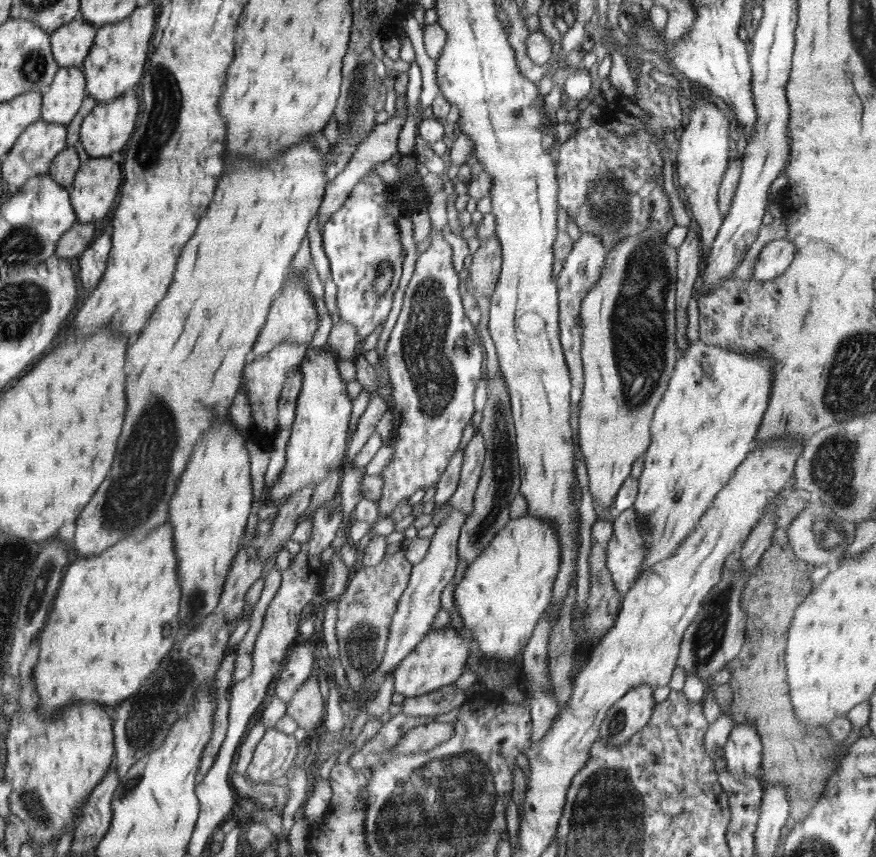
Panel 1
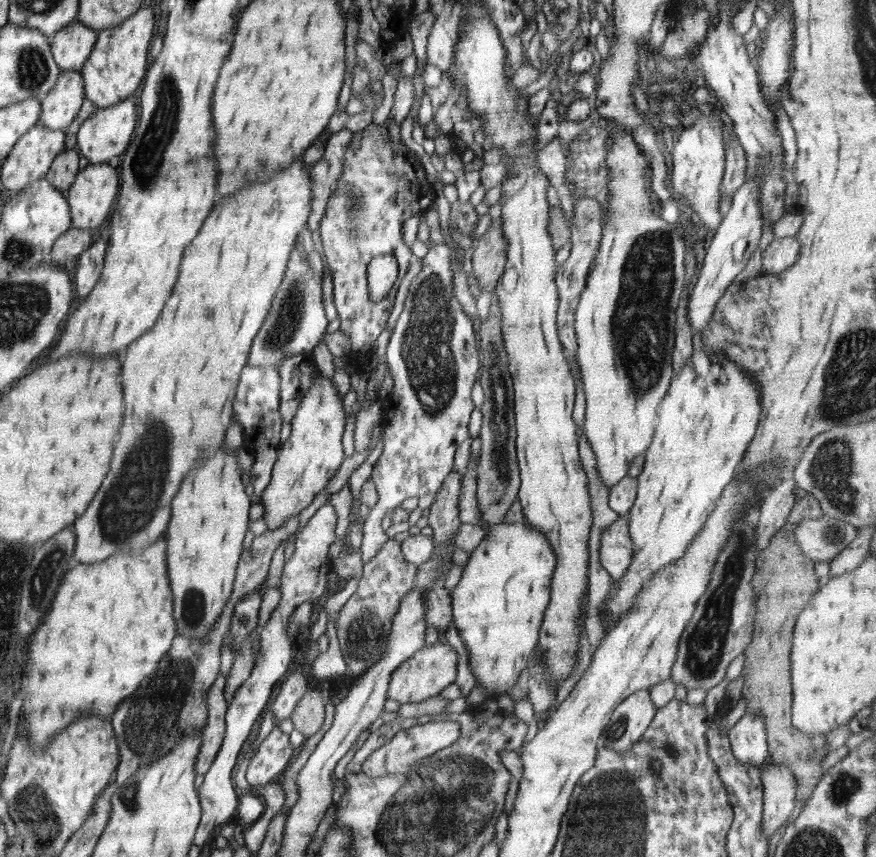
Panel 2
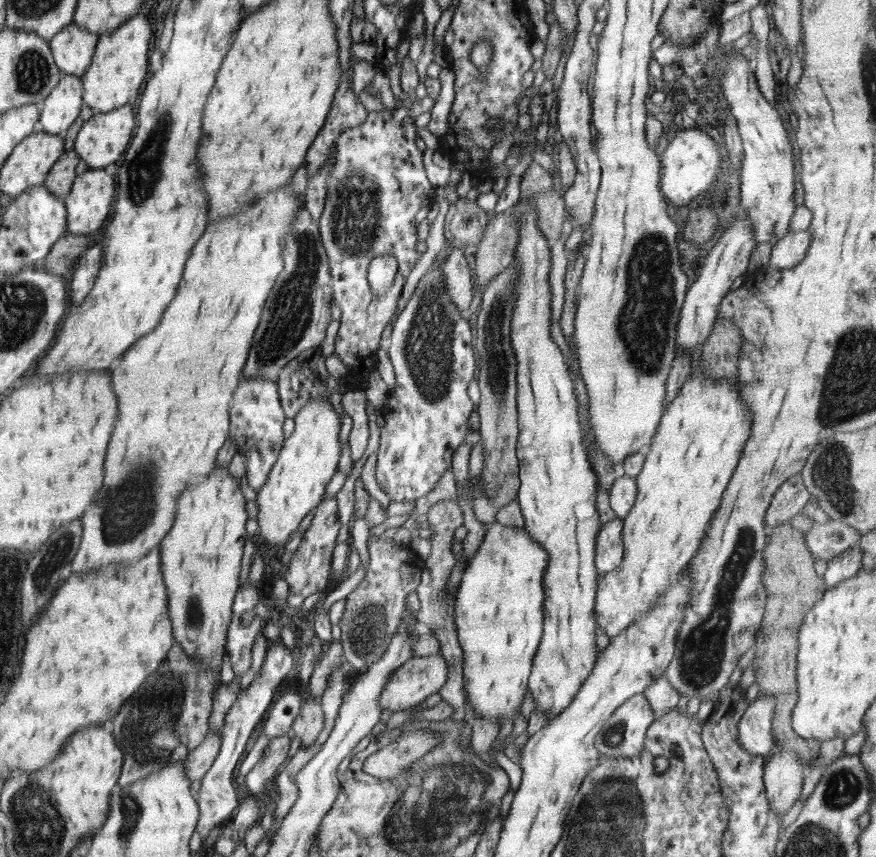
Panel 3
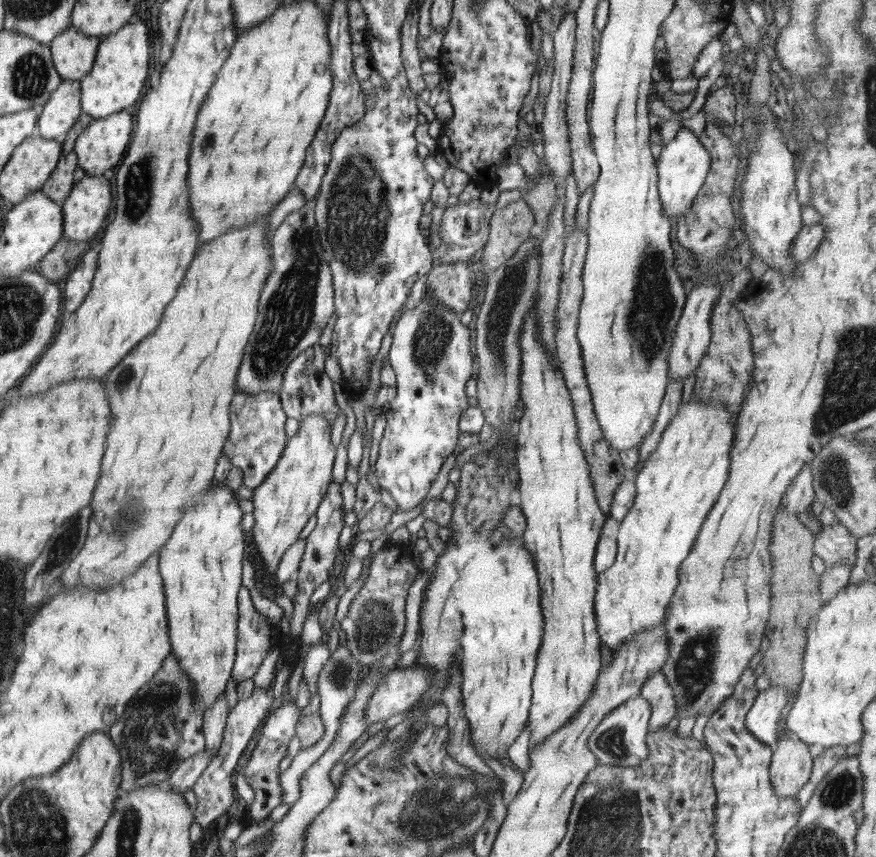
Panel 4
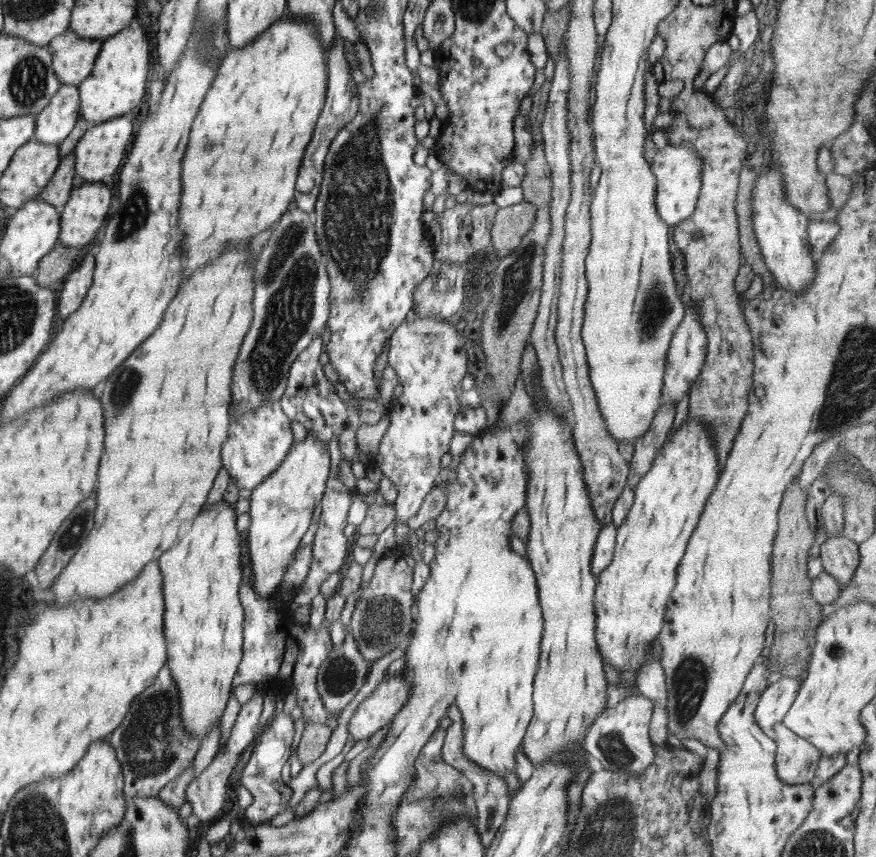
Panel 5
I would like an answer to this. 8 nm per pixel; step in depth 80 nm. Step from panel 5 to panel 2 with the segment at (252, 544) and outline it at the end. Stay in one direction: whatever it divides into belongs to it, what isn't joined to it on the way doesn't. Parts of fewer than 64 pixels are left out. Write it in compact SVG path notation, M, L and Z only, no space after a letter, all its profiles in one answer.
M321 373L313 374L312 386L307 390L300 402L294 418L291 420L292 430L288 440L281 445L278 451L277 461L271 471L271 480L261 494L261 504L265 508L265 521L267 528L280 528L292 517L298 517L303 508L308 507L316 493L322 491L340 469L344 460L344 446L342 445L342 433L347 416L344 415L342 400L338 394L338 388L332 380L325 378Z

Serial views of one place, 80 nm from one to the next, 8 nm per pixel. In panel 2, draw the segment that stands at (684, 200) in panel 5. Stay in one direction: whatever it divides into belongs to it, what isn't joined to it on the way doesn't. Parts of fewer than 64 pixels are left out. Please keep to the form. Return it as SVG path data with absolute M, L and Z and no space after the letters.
M698 113L697 120L690 126L690 129L684 129L678 140L674 143L674 149L672 149L672 186L673 192L676 194L682 194L686 198L687 202L693 206L696 214L701 218L704 226L708 230L716 230L723 219L720 212L721 204L721 180L725 173L726 162L726 139L722 135L722 120L718 116L704 115Z

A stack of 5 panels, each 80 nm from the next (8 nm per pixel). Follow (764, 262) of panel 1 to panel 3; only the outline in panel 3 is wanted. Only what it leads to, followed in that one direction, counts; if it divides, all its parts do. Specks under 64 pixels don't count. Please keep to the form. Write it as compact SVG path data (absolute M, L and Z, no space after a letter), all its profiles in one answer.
M807 230L788 233L771 246L768 268L791 269L806 256L810 243L811 234Z

